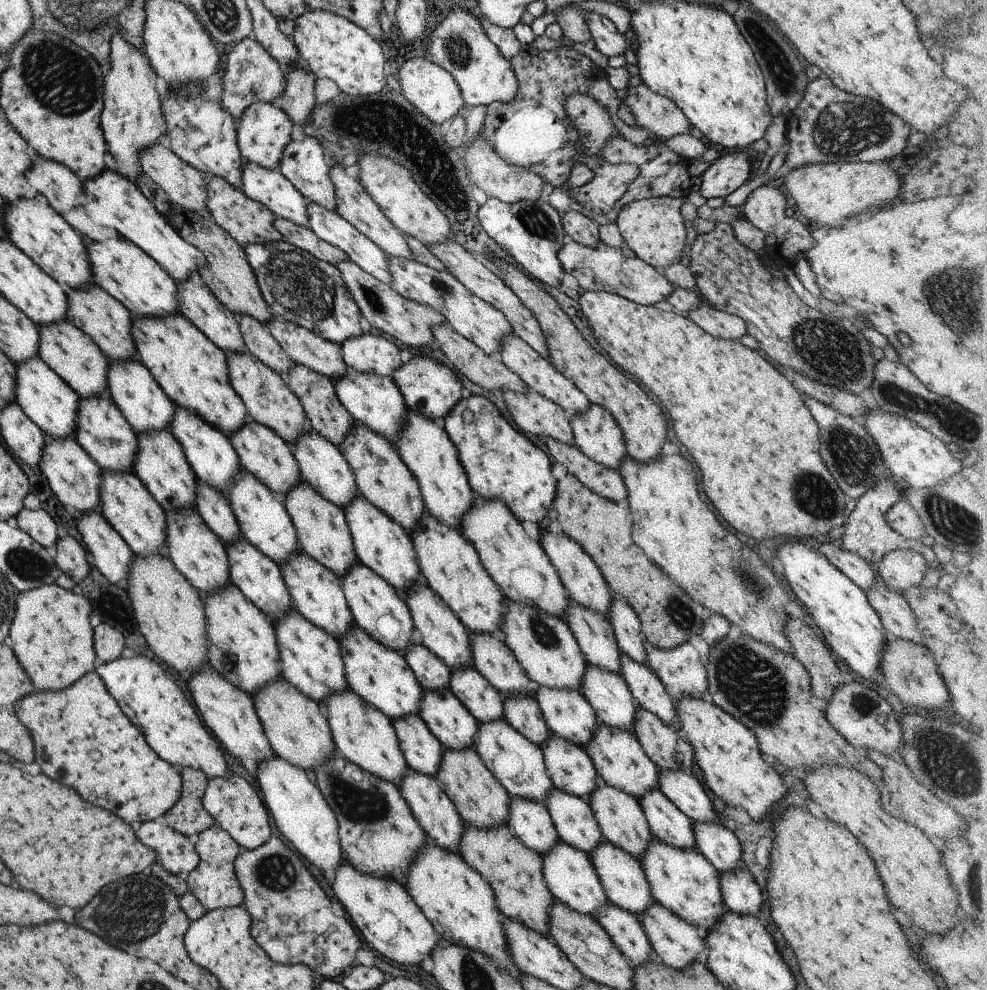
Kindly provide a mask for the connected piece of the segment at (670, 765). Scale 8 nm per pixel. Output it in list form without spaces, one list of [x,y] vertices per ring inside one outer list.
[[[636,705],[631,732],[657,769],[689,771],[694,763],[692,750],[677,735],[677,728],[665,724],[643,707]]]

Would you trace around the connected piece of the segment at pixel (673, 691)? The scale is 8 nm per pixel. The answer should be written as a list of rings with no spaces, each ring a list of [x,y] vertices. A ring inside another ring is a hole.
[[[645,638],[643,644],[645,663],[657,675],[674,704],[684,694],[704,698],[707,688],[705,664],[688,641],[670,649],[653,646]]]

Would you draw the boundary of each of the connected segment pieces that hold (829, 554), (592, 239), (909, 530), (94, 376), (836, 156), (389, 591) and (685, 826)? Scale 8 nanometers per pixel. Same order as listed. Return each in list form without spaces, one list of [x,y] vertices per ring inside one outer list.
[[[830,542],[819,543],[816,548],[837,570],[852,580],[862,591],[874,585],[872,568],[869,566],[869,562],[862,559],[858,553],[845,551],[841,545],[834,547]]]
[[[567,209],[560,215],[566,238],[579,244],[594,247],[599,241],[598,224],[581,210]]]
[[[901,496],[884,514],[886,525],[909,540],[919,540],[922,522],[913,507]]]
[[[66,319],[46,325],[37,324],[37,328],[37,355],[76,392],[77,396],[87,398],[93,395],[106,395],[107,358],[85,333]]]
[[[827,78],[806,84],[799,104],[784,118],[786,157],[782,171],[803,165],[838,162],[888,162],[907,142],[909,126],[880,102],[837,90]]]
[[[359,560],[355,561],[340,578],[340,585],[349,607],[353,624],[361,627],[377,642],[404,654],[411,644],[409,635],[414,626],[404,600],[393,587]]]
[[[658,788],[636,799],[653,836],[667,844],[695,849],[692,820],[688,819]]]

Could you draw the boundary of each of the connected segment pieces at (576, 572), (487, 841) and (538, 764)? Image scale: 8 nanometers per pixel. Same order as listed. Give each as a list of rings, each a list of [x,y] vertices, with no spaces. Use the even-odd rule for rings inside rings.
[[[547,530],[541,532],[537,542],[539,542],[551,566],[555,569],[569,600],[607,616],[612,600],[610,589],[599,572],[597,565],[577,542],[564,533],[555,534]]]
[[[465,822],[458,840],[458,853],[490,886],[496,907],[503,917],[515,919],[523,926],[547,936],[548,908],[553,898],[541,872],[539,854],[523,845],[506,824],[480,829]]]
[[[503,718],[477,724],[477,730],[472,738],[472,747],[493,778],[509,796],[543,803],[546,794],[553,786],[545,772],[541,749],[529,739],[522,737]]]

